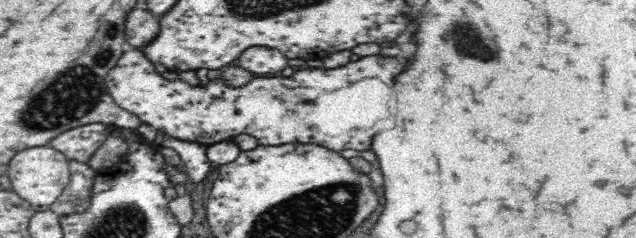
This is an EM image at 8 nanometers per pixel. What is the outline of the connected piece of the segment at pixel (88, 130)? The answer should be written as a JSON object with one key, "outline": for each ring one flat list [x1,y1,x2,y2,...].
{"outline":[[103,123,80,126,50,140,50,147,63,153,69,161,88,164,92,155,107,140,111,127]]}

